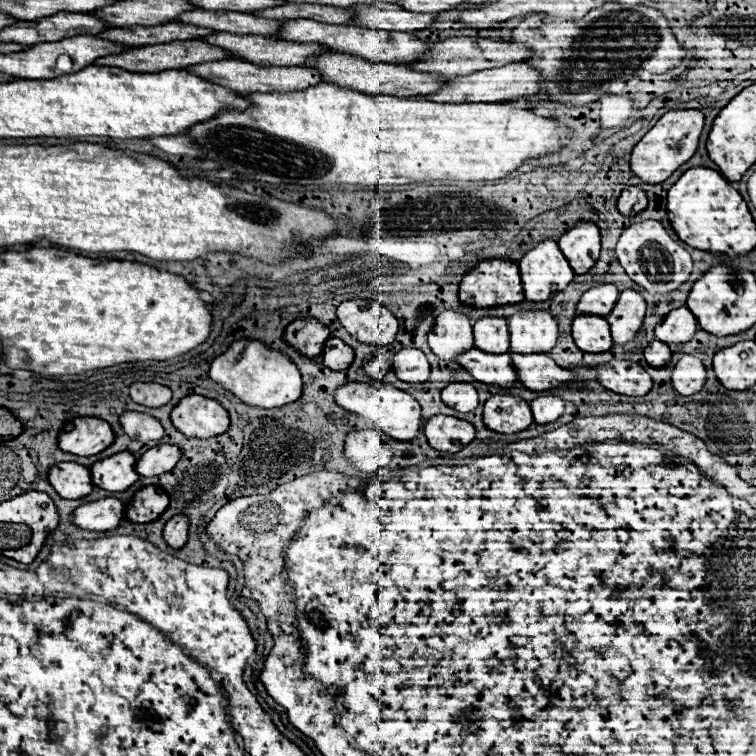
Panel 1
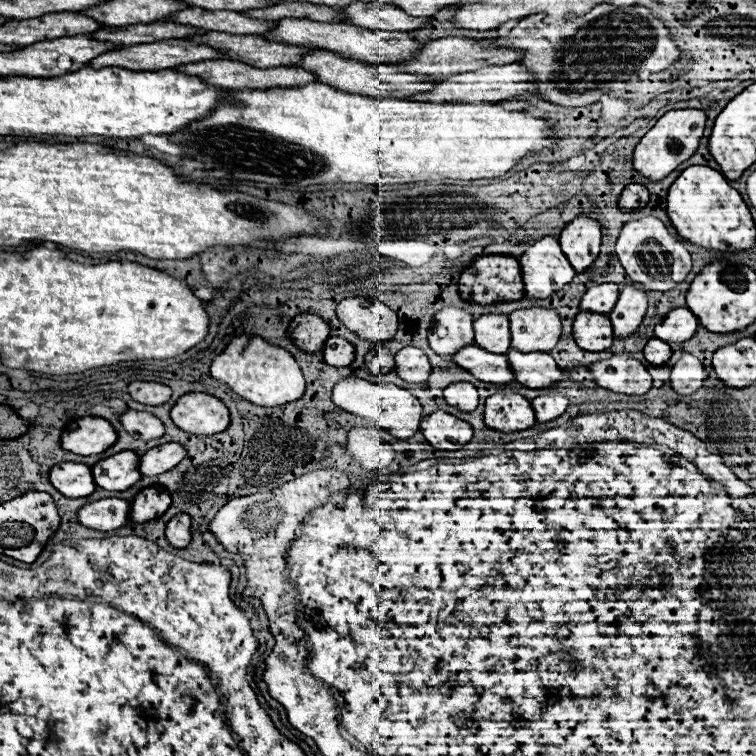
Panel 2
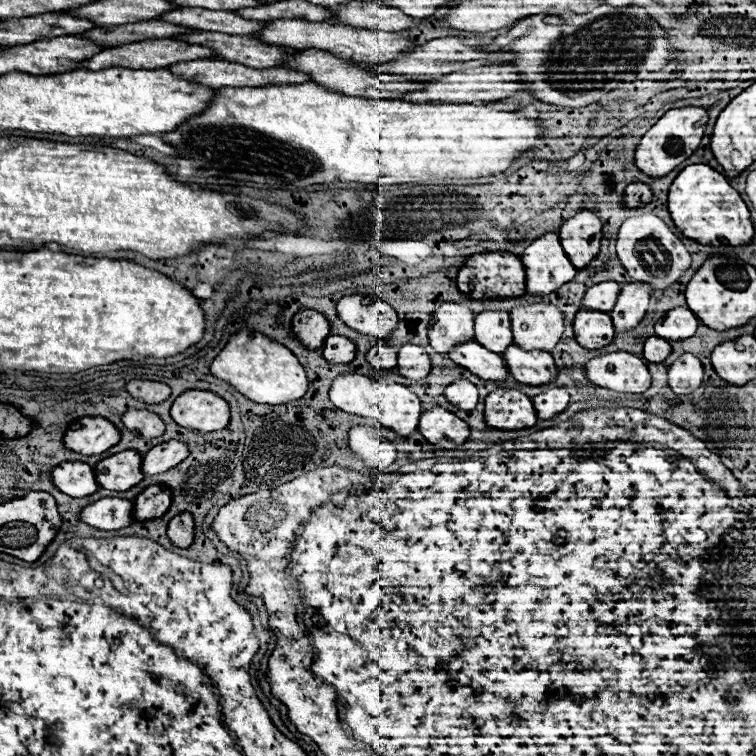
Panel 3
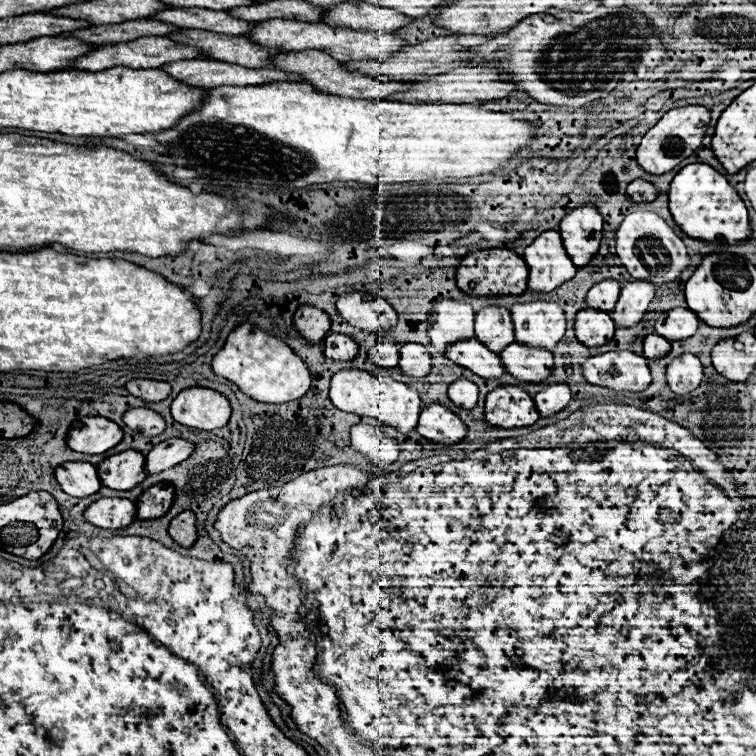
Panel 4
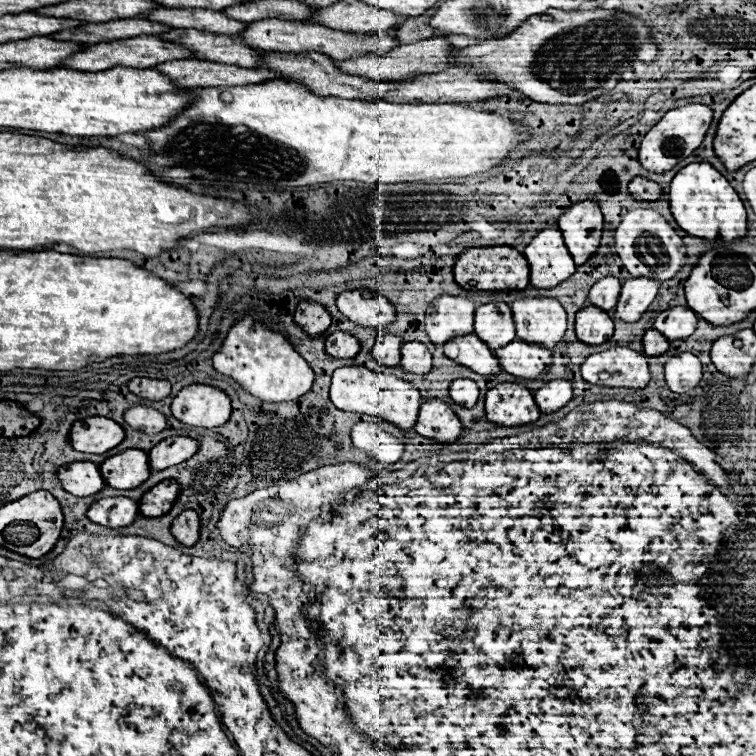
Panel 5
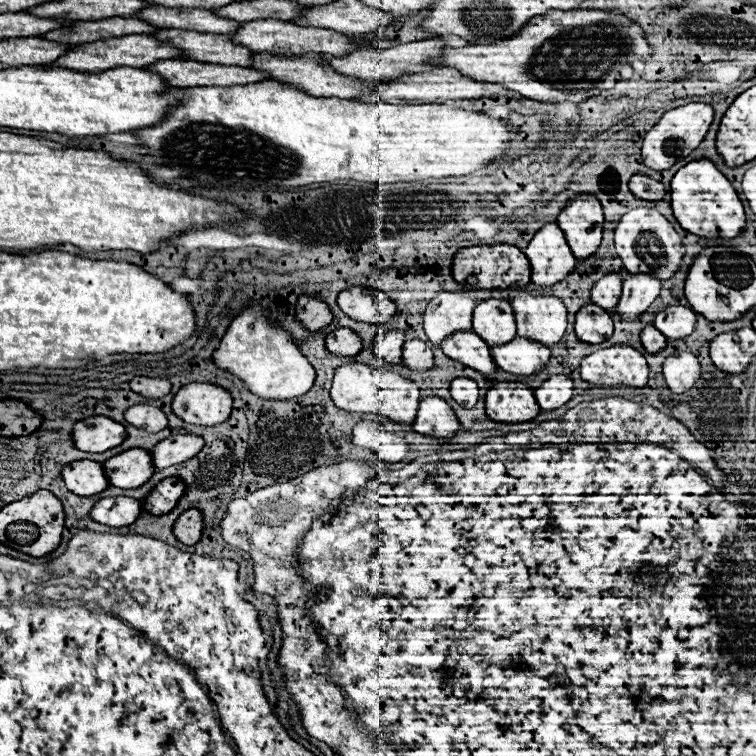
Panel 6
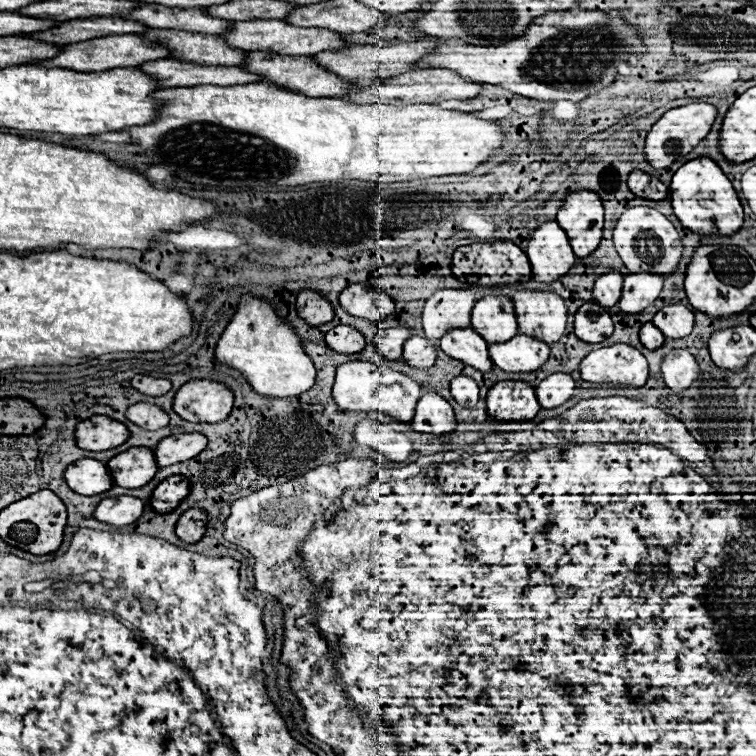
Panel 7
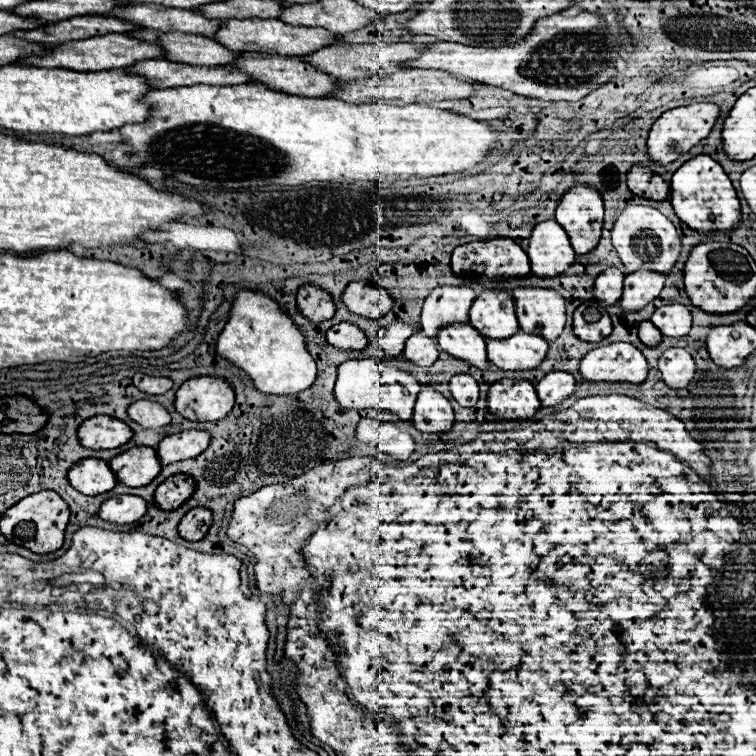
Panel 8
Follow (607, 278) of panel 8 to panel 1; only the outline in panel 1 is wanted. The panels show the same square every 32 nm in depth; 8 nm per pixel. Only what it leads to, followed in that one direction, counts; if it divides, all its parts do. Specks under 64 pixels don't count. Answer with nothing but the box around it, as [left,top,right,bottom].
[578,284,618,316]

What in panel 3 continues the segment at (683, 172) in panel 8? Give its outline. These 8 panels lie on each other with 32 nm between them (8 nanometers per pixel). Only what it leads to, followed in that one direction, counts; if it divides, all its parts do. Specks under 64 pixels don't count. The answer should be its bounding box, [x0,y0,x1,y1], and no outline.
[668,164,754,246]

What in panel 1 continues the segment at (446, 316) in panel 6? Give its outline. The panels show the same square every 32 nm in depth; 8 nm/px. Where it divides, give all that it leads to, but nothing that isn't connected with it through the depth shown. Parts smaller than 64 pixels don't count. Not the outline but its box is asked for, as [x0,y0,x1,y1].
[428,310,474,360]

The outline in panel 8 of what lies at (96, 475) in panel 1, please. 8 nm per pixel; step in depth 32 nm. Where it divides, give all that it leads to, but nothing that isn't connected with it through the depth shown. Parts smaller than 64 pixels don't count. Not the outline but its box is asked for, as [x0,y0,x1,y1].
[110,448,162,488]

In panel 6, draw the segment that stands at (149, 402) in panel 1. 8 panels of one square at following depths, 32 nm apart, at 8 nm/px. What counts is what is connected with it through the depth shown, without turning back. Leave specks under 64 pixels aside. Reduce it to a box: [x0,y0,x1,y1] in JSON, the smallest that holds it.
[130,376,170,398]

